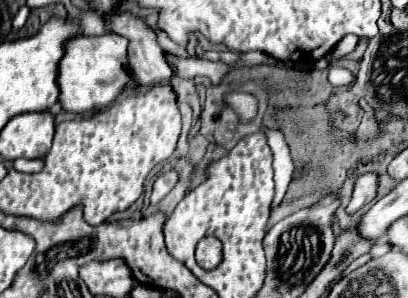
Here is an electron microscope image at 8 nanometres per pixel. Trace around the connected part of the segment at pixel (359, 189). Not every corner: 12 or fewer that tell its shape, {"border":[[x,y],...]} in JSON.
{"border":[[378,173],[358,175],[352,201],[352,215],[370,203],[378,193]]}

